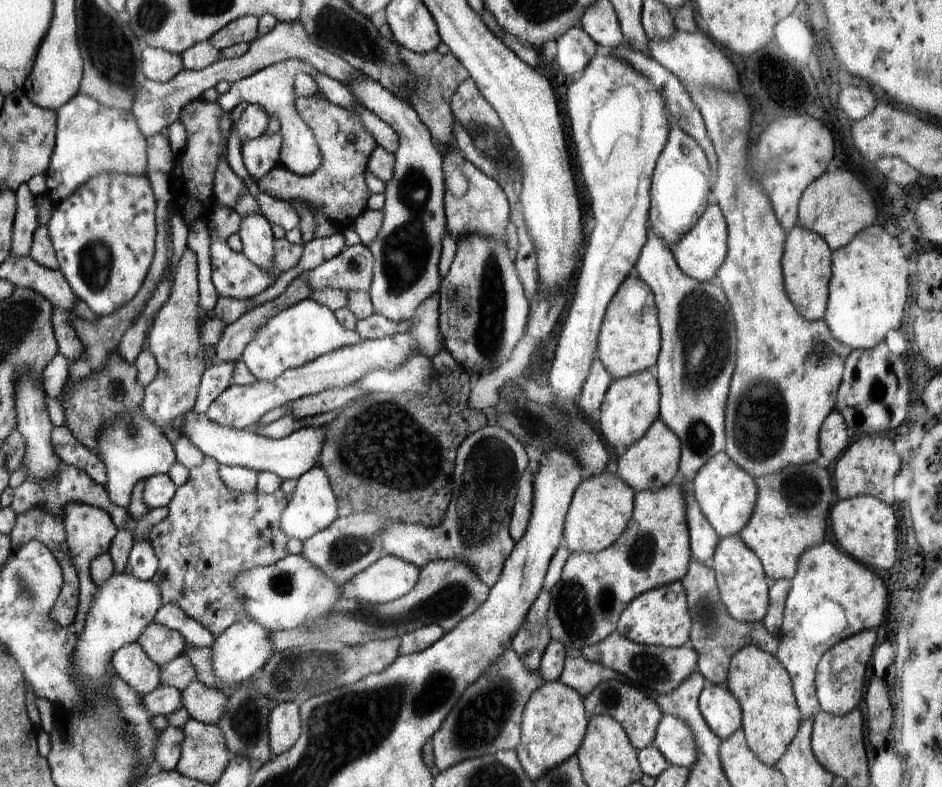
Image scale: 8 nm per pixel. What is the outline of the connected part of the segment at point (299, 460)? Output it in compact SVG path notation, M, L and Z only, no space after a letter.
M194 409L184 414L181 433L190 440L206 456L214 458L218 465L240 466L254 470L277 474L283 482L298 479L302 474L311 470L320 459L320 452L324 448L326 434L322 426L317 428L302 428L292 432L286 438L273 440L272 438L256 435L248 429L224 428L208 420L206 413L198 414Z

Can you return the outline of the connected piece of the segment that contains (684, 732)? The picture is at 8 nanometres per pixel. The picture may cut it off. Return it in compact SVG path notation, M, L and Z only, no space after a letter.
M678 716L662 717L656 729L653 745L670 765L690 769L697 761L699 752L695 732Z

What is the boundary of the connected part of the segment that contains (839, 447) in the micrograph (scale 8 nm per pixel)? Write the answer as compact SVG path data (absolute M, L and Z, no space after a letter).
M836 410L830 412L819 432L820 454L823 463L838 459L849 446L850 432L844 417Z

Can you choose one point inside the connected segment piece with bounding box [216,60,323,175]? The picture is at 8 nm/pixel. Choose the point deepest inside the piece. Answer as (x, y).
(271, 88)

